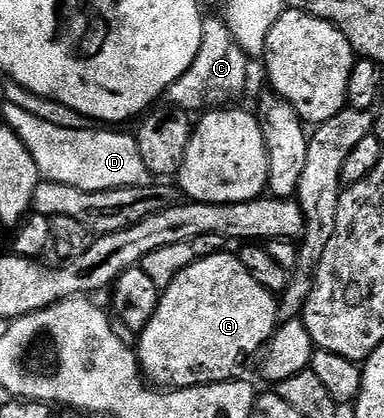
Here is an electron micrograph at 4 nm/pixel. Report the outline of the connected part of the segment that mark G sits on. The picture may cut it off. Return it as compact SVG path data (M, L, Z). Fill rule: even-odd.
M224 254L208 255L202 261L182 269L182 273L178 273L178 277L174 277L174 281L170 281L170 285L161 290L158 309L154 309L154 317L150 317L150 325L146 325L146 329L142 329L138 333L138 342L134 347L136 357L140 361L141 371L153 384L159 385L164 389L179 389L182 387L207 387L209 383L226 383L235 380L239 376L236 374L243 369L244 362L251 355L253 357L259 356L262 348L276 332L278 326L277 296L271 295L266 289L262 289L262 285L258 285L258 281L254 281L254 277L250 277L250 273L246 273L246 269L242 266L242 261L235 254Z

